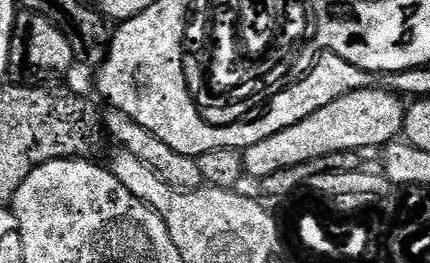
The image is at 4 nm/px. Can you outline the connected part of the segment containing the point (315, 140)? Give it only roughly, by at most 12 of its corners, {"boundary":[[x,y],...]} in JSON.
{"boundary":[[354,90],[243,149],[259,181],[326,154],[383,149],[405,101]]}

